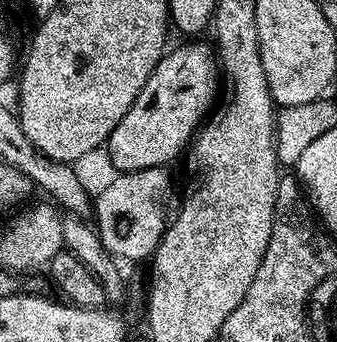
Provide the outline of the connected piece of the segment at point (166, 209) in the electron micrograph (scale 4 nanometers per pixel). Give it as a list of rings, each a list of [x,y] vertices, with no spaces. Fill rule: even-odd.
[[[165,167],[136,170],[118,174],[104,192],[92,200],[92,224],[98,238],[112,257],[119,261],[149,261],[166,232],[168,217],[171,215],[170,199],[174,188]]]

